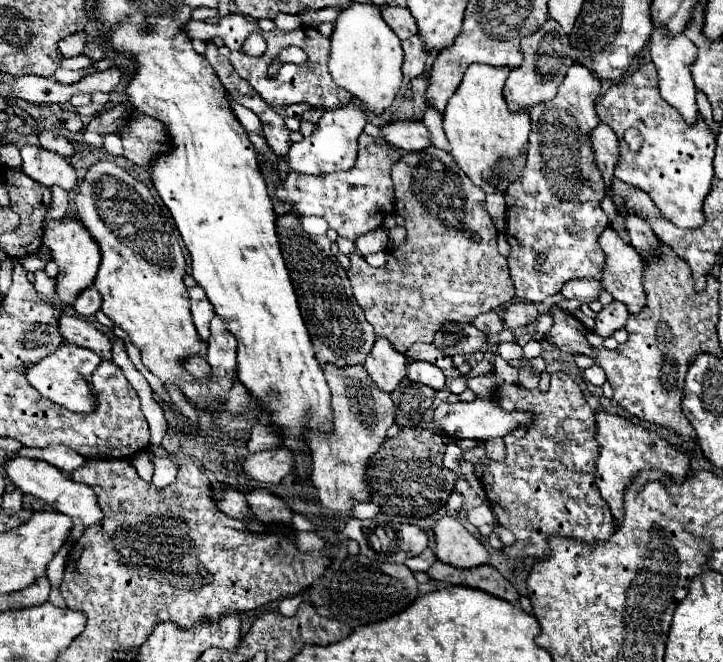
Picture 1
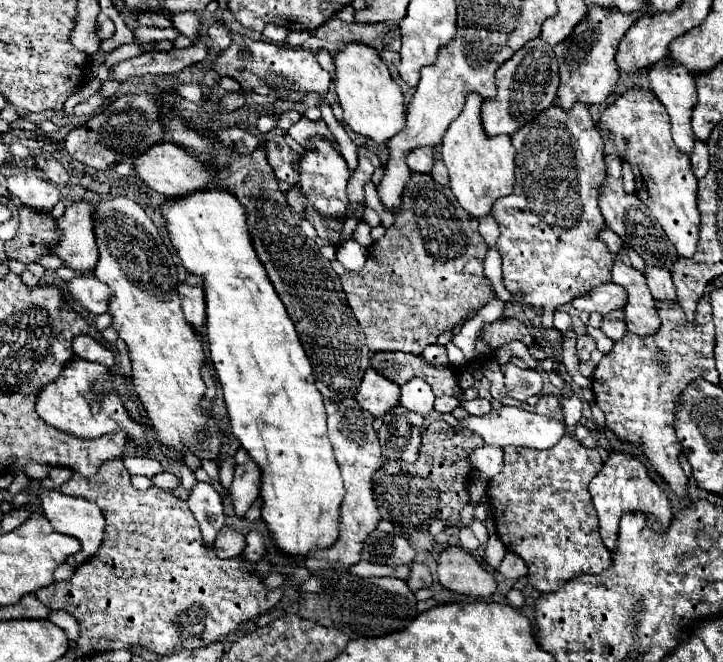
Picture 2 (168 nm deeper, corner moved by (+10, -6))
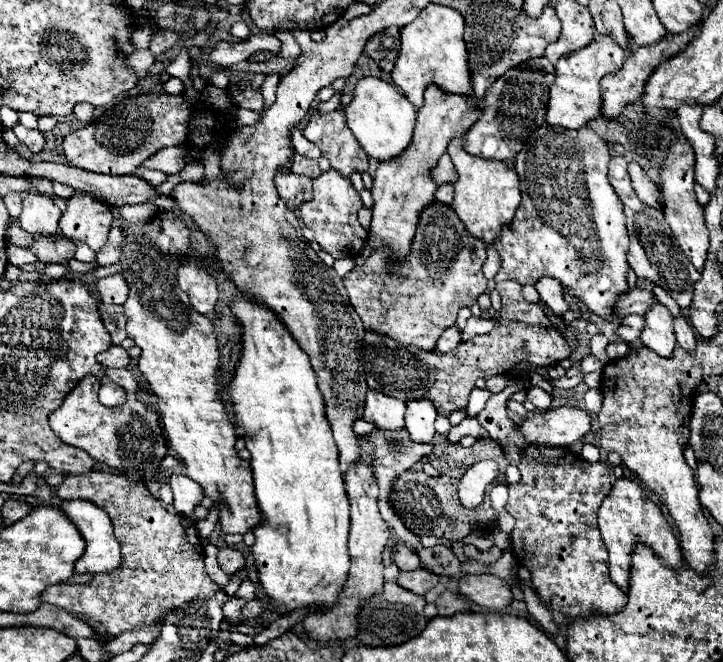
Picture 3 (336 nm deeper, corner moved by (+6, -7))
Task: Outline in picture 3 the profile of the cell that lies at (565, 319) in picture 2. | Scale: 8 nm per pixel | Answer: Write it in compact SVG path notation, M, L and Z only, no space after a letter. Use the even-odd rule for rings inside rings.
M542 276L538 282L536 282L536 290L542 298L542 302L552 308L556 314L564 314L568 310L568 304L564 300L564 290L560 286L560 282L556 278L550 278L550 276Z

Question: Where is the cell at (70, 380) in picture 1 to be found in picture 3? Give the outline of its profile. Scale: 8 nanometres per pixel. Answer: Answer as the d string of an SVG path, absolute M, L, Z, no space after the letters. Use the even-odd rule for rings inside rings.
M110 368L108 378L126 388L128 404L122 404L120 408L104 408L98 400L100 382L88 376L88 380L82 380L64 398L64 404L50 414L50 426L64 444L86 450L96 462L122 472L132 482L156 482L162 474L160 462L168 454L168 444L160 428L160 416L138 400L136 394L140 392L140 386L134 372Z

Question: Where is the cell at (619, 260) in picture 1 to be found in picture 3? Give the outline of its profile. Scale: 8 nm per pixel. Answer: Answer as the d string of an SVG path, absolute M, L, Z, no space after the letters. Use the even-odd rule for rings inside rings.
M654 304L652 312L644 314L646 328L640 336L642 344L650 350L654 350L658 356L672 358L676 348L676 336L672 326L672 314L664 304Z

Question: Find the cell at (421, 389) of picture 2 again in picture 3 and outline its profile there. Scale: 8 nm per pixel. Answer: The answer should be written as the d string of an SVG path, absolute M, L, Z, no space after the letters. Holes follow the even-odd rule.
M410 400L408 410L404 416L406 430L410 432L410 440L416 444L430 444L436 430L434 430L436 410L432 408L430 400Z

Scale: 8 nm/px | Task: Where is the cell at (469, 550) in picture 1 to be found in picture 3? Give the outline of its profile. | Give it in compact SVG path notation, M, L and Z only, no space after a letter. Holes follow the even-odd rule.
M480 574L480 576L464 576L458 582L460 594L472 600L478 606L484 606L492 612L502 610L512 602L510 586L494 574Z

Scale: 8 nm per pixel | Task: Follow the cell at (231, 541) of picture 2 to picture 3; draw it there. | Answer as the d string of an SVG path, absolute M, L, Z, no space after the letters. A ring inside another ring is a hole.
M226 546L226 548L222 548L222 550L218 552L218 566L220 566L228 576L232 576L234 572L238 572L238 570L244 568L244 556L242 556L238 550Z

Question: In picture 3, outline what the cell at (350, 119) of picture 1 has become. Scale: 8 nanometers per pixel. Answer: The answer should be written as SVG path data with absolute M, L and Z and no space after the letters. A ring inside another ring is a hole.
M336 170L324 172L314 180L314 198L300 208L300 216L304 226L314 232L314 240L320 244L324 252L332 258L354 258L366 246L368 232L358 222L358 210L362 208L360 194L352 188L350 180L340 176Z

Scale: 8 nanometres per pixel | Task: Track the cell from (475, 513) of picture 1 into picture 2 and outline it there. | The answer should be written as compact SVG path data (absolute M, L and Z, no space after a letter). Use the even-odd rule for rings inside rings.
M462 527L460 529L460 545L464 549L478 549L478 539L474 537L474 533L472 533L470 527Z

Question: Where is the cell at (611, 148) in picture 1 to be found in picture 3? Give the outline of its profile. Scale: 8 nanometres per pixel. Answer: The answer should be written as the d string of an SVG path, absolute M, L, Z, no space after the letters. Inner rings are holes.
M614 156L610 160L608 166L608 180L612 184L612 188L616 190L618 198L624 204L624 216L626 216L626 228L628 228L628 236L630 236L630 252L628 252L628 264L630 268L636 272L638 278L648 280L660 288L664 288L682 310L686 310L692 302L692 292L694 292L694 284L700 280L700 272L696 268L692 268L692 264L686 260L684 252L680 252L680 246L676 244L670 226L664 220L664 214L658 210L648 208L644 202L638 200L632 184L630 184L630 176L626 170L628 162L622 156Z

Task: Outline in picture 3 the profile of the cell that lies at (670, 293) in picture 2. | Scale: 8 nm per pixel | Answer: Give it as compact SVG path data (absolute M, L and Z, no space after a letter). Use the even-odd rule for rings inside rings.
M684 316L680 318L674 318L674 332L676 332L676 338L678 338L678 344L686 350L686 352L694 352L696 348L696 336L688 324L688 320Z

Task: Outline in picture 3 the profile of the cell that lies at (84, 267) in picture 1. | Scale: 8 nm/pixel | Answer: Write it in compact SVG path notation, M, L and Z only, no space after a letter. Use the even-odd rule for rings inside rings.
M76 192L68 200L68 208L62 212L60 230L66 238L82 240L98 252L108 238L110 222L112 212L102 200Z

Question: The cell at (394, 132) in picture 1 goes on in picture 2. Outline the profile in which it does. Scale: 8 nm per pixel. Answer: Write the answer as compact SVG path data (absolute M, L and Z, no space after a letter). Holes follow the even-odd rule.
M418 147L418 149L410 151L406 155L406 163L408 163L408 167L412 167L412 171L430 173L430 169L432 169L432 149L430 147Z

